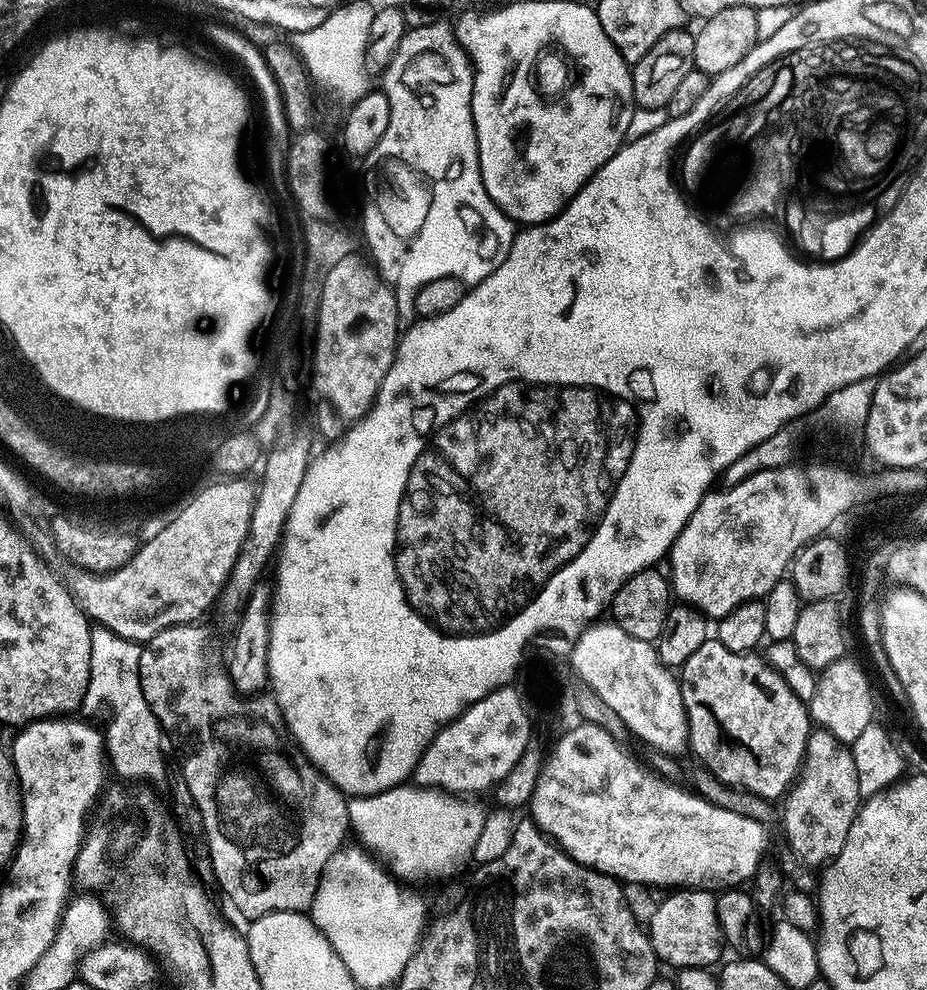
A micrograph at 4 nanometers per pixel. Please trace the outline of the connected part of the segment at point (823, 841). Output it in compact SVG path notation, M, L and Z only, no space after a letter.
M816 730L809 735L808 745L804 751L804 760L800 763L798 775L792 781L784 804L784 832L788 835L788 844L792 852L804 864L827 865L835 860L836 855L846 846L846 838L850 834L850 826L854 822L856 812L862 803L858 790L858 770L854 766L854 758L849 745L843 744L834 734L825 730Z

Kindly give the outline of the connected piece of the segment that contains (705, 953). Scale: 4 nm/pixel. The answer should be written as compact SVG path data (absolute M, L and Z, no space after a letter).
M692 886L687 890L676 890L673 896L668 896L664 901L661 902L660 905L657 906L656 909L652 912L652 921L649 924L646 924L646 931L650 939L652 939L652 945L654 946L654 950L656 951L656 959L657 961L663 962L664 960L668 964L673 964L673 969L679 970L681 968L708 968L712 966L712 963L715 962L716 959L720 956L720 940L722 944L722 933L720 931L720 915L718 914L718 910L716 909L716 896L713 895L711 891L705 890L700 886Z

